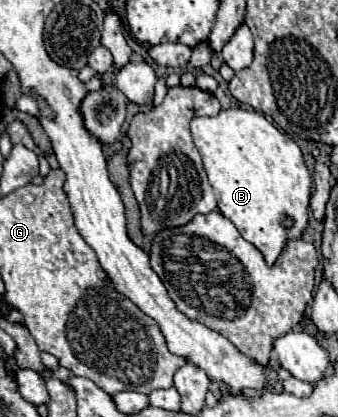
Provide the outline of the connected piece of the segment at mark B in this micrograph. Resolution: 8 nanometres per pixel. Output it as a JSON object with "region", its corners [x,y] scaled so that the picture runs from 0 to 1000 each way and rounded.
{"region":[[[713,257],[654,261],[630,281],[571,281],[565,319],[601,376],[642,501],[808,635],[843,578],[891,568],[914,525],[920,415],[891,357],[772,271]]]}

